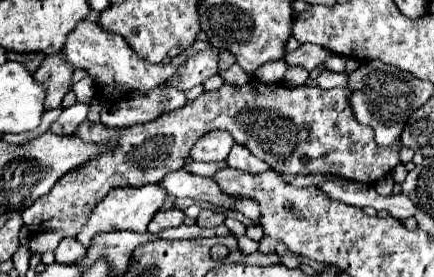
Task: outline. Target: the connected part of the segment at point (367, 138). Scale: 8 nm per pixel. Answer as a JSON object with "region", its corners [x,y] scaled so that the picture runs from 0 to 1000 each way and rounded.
{"region":[[[592,285],[555,314],[514,300],[500,329],[472,329],[445,372],[376,408],[343,444],[251,458],[196,430],[168,487],[214,523],[265,516],[265,531],[150,625],[108,704],[53,755],[53,798],[71,841],[141,827],[154,856],[173,856],[200,805],[205,762],[251,682],[366,661],[380,632],[422,603],[422,574],[468,480],[495,466],[528,473],[541,516],[569,523],[583,560],[615,581],[638,625],[776,632],[855,668],[919,596],[924,509],[896,531],[869,523],[864,473],[818,430],[804,321],[657,314],[647,300],[597,300]]]}

